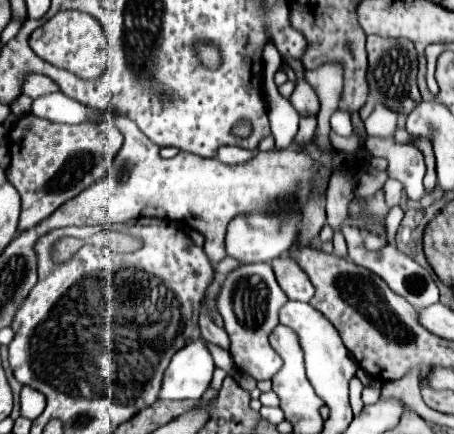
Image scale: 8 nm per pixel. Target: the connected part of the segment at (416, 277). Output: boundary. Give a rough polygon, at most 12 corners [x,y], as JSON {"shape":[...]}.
{"shape":[[344,223],[348,259],[374,271],[416,309],[438,303],[438,287],[414,259],[384,245],[366,251]]}

